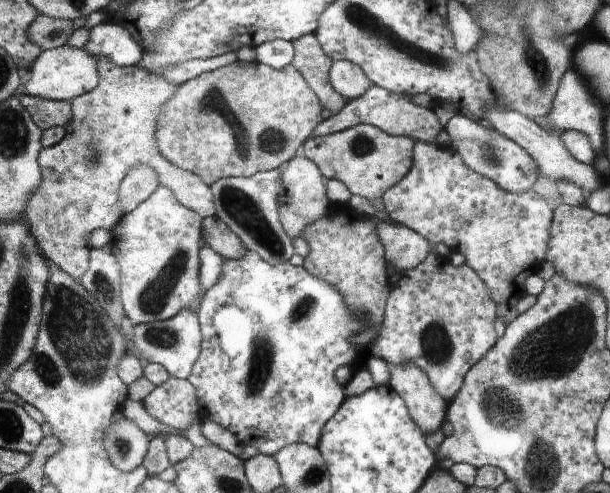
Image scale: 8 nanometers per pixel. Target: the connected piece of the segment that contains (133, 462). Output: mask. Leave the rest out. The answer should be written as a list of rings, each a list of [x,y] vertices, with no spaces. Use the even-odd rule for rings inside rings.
[[[124,416],[120,422],[110,424],[106,432],[104,447],[108,447],[113,465],[120,471],[129,473],[145,464],[152,439],[140,425]]]

